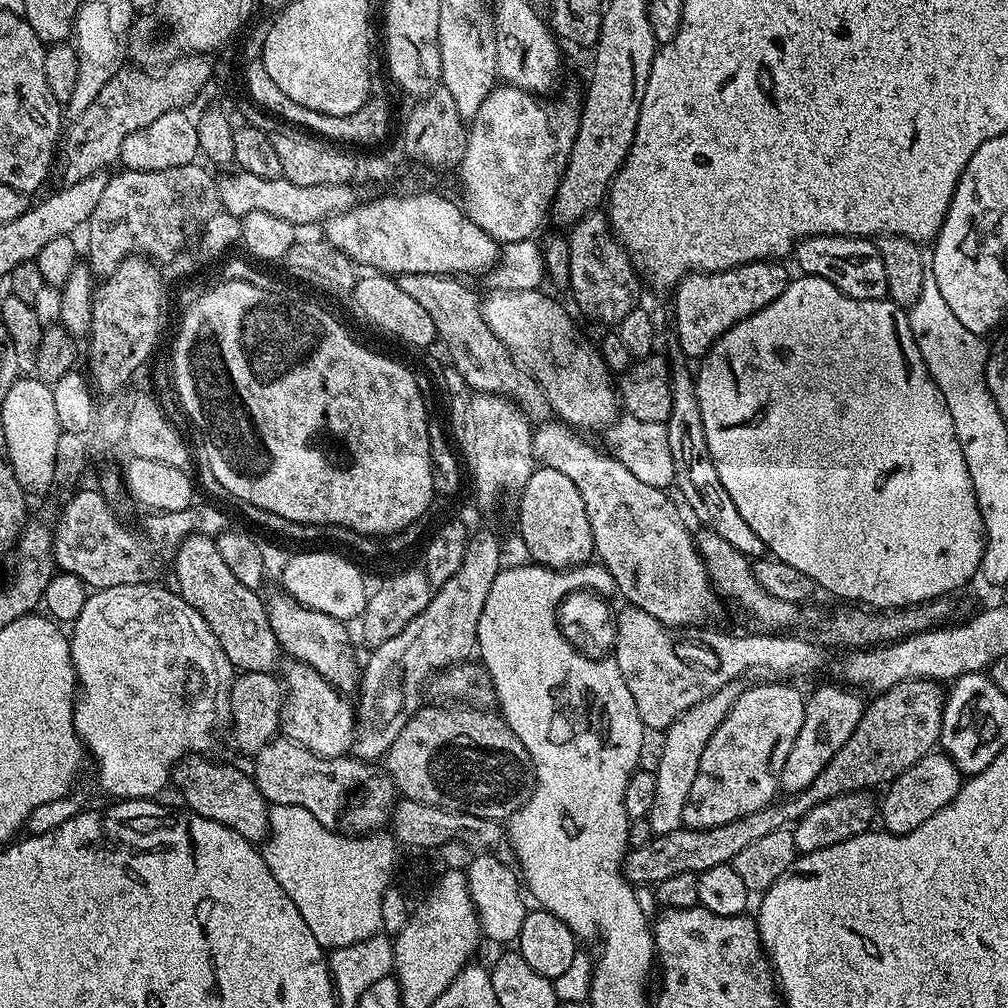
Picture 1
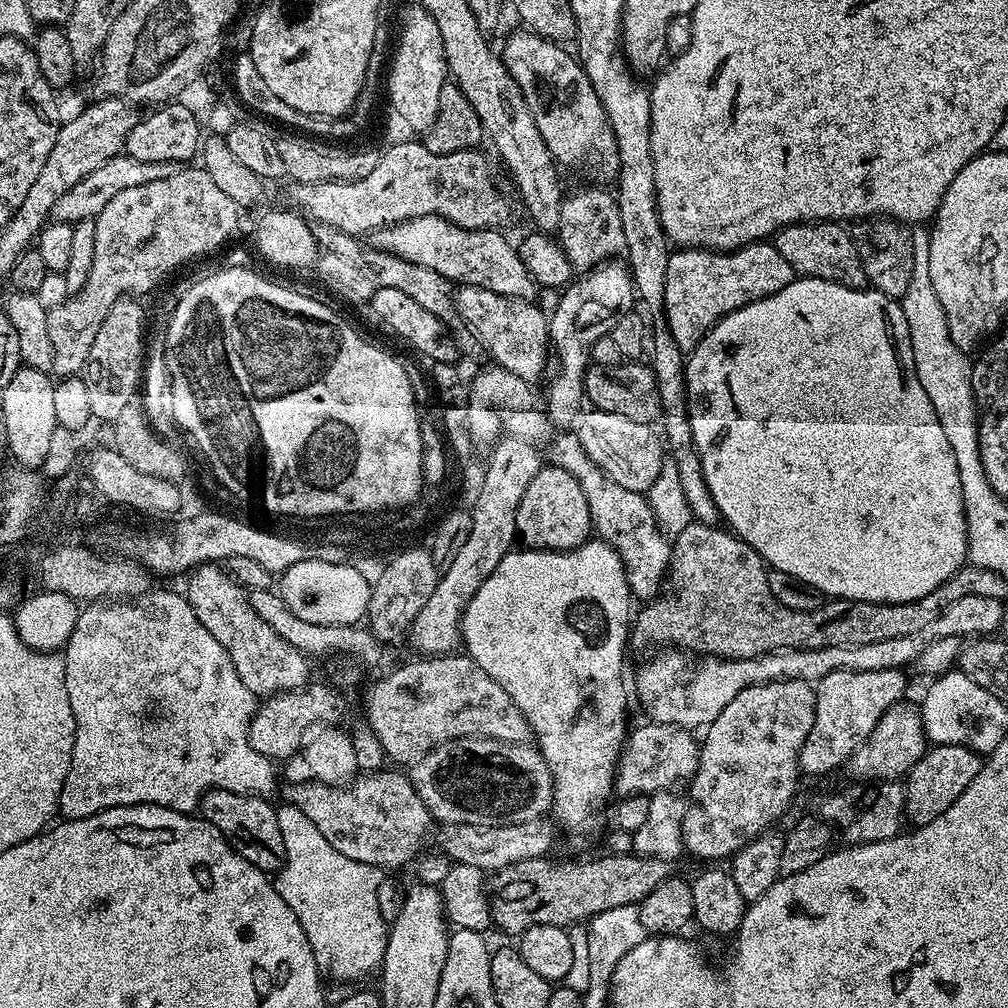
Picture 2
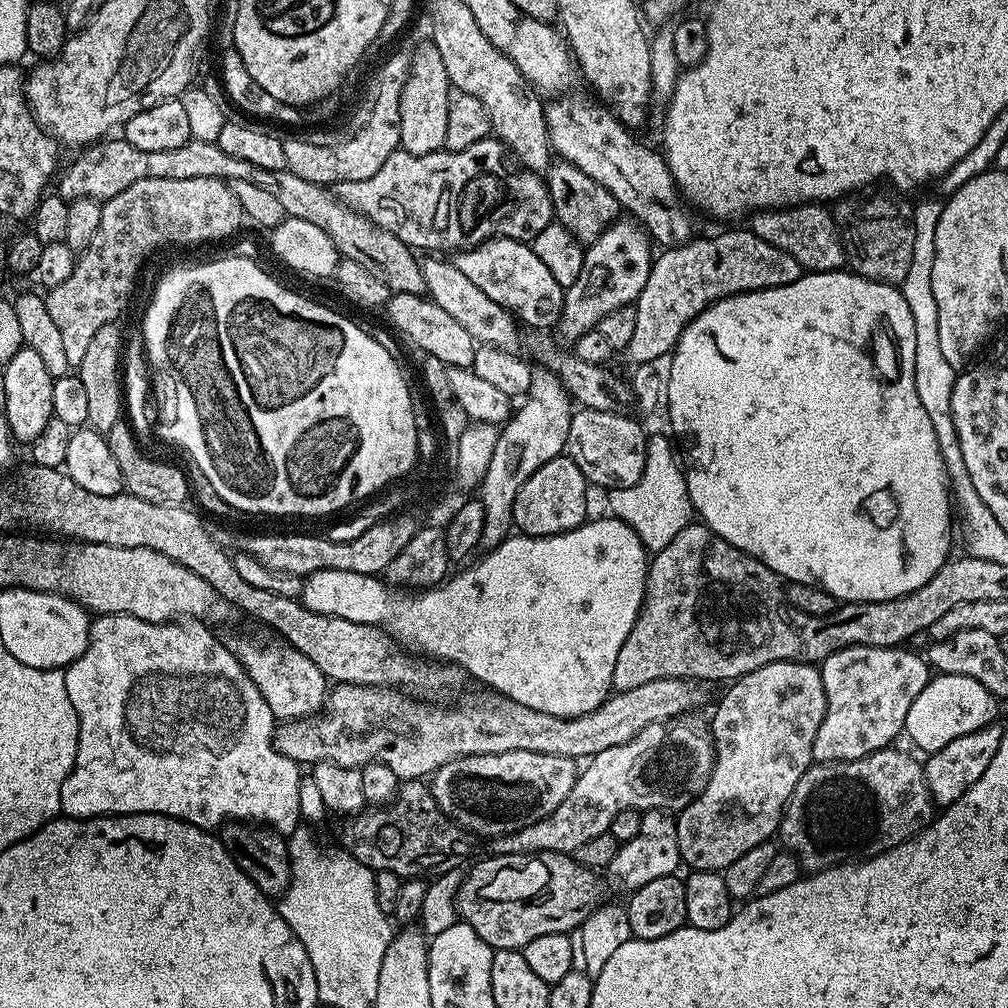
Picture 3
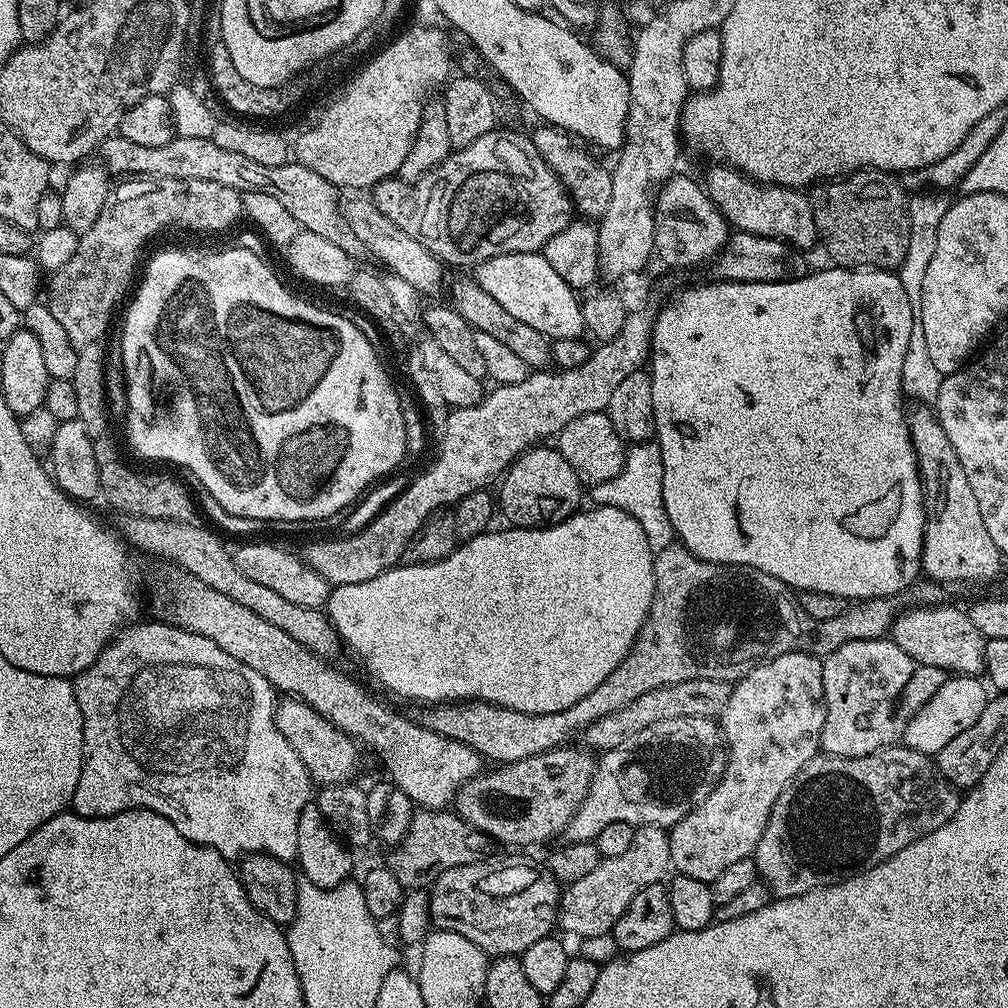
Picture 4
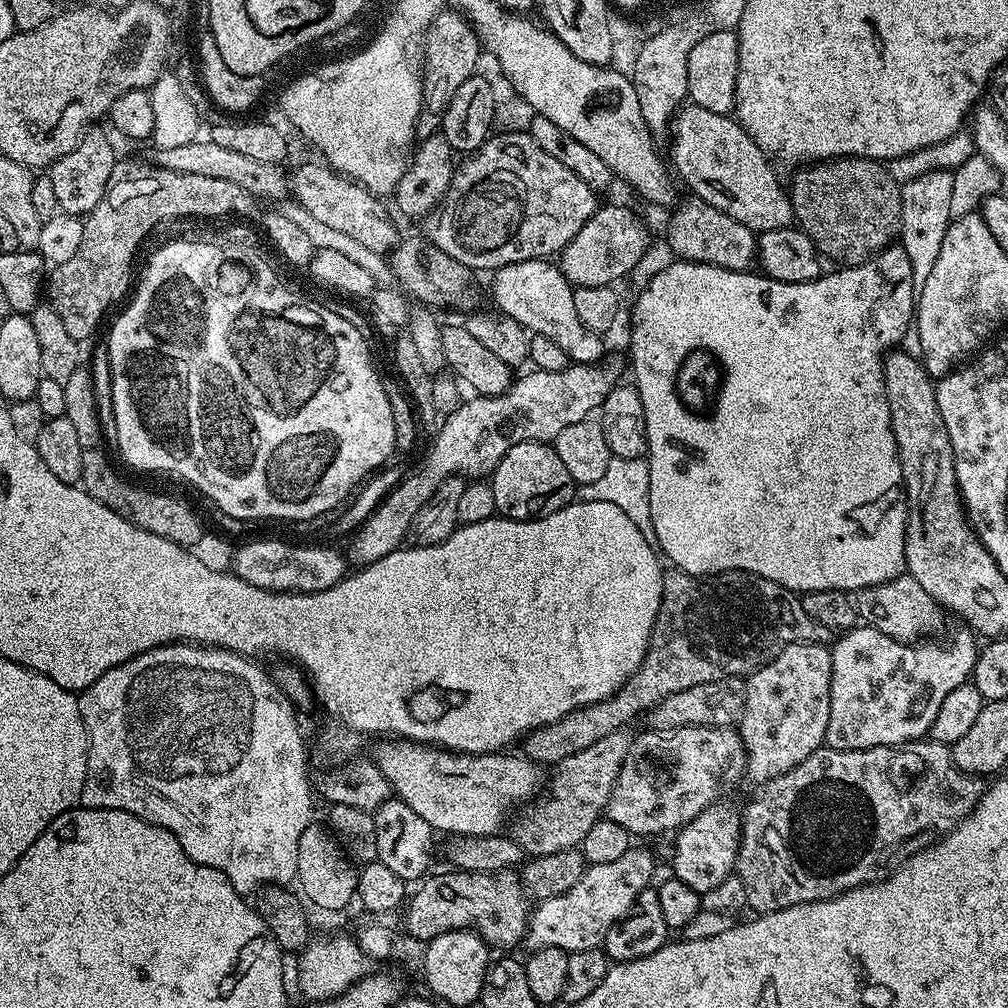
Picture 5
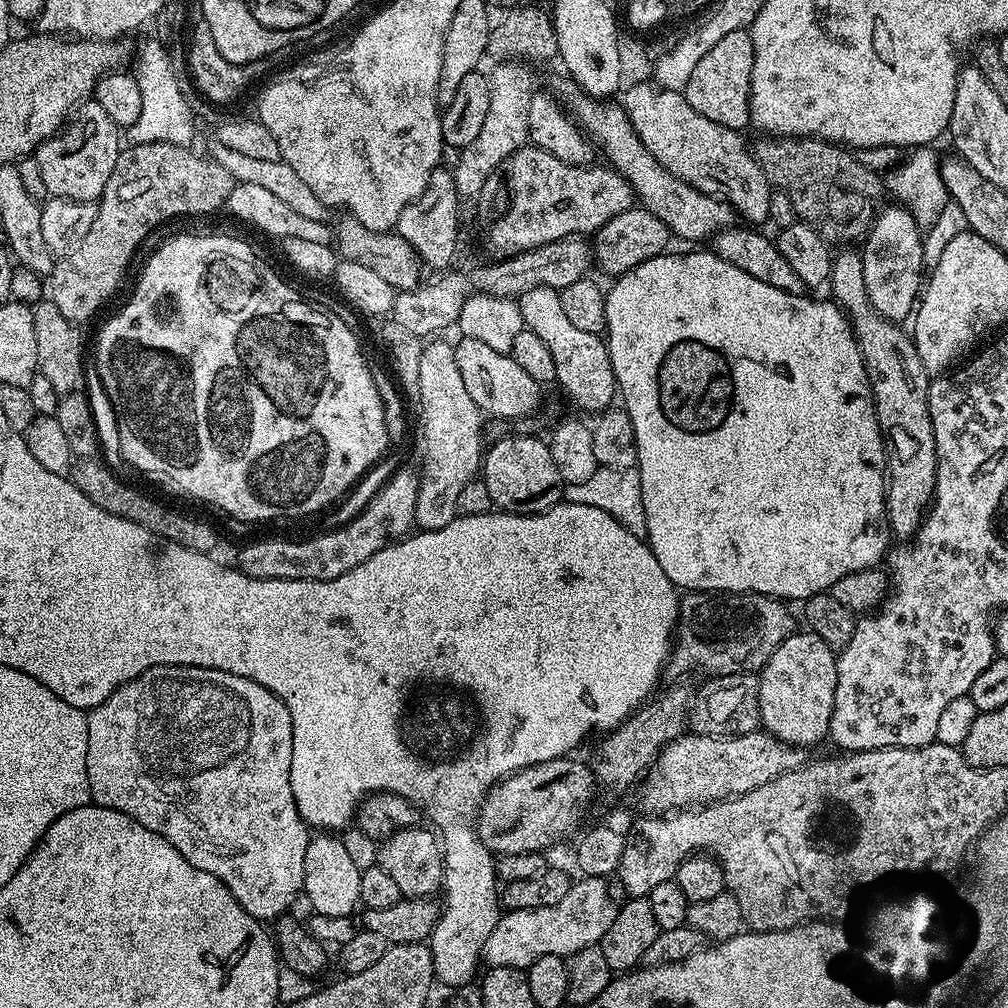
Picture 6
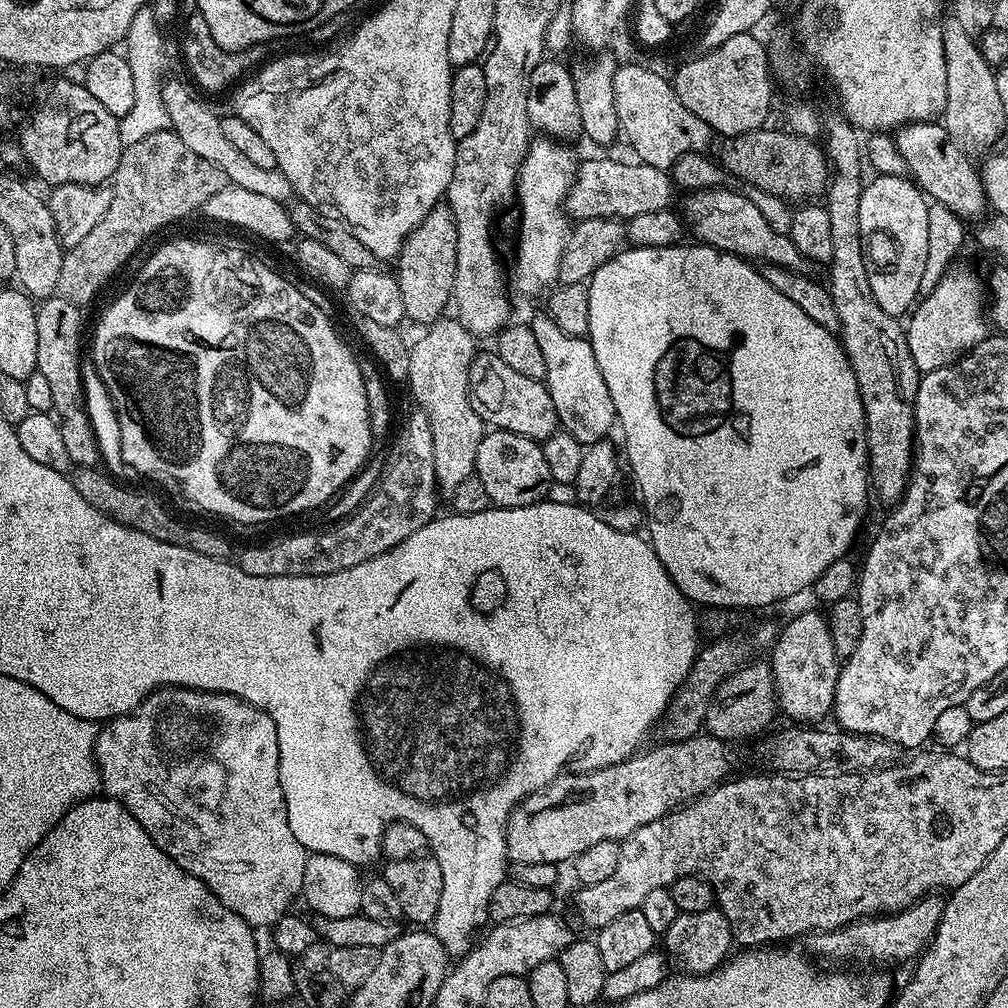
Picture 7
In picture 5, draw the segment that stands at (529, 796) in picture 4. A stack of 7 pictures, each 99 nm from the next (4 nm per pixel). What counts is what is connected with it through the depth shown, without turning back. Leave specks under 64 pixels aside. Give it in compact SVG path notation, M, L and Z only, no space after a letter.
M621 730L606 734L606 738L594 742L594 746L586 746L586 750L570 754L570 758L555 765L553 772L556 773L553 776L551 773L550 776L552 796L541 795L533 799L519 813L520 829L514 832L514 839L523 846L529 857L558 854L558 850L579 848L590 826L594 826L594 822L605 815L608 799L626 762L630 745L630 736L626 733L627 731Z

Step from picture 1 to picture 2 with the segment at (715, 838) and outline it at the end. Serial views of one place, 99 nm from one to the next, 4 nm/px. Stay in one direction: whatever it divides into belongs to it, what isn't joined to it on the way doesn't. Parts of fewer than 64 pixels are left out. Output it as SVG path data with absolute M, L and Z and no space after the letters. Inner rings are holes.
M901 702L892 704L886 714L874 726L874 730L866 743L848 761L847 771L853 772L855 779L860 782L896 782L907 777L908 772L923 757L926 751L924 735L924 720L920 717L919 707L914 703ZM604 854L601 860L580 860L574 864L564 860L559 864L553 858L541 858L518 862L514 866L504 868L495 873L490 880L490 903L492 906L492 923L498 929L509 932L512 938L519 937L520 933L530 930L530 926L539 924L553 924L559 928L573 926L581 920L587 922L592 917L602 914L602 910L614 910L614 906L627 904L639 905L641 900L654 890L662 881L673 875L674 868L667 860L659 860L656 856L642 856L629 854L618 856Z

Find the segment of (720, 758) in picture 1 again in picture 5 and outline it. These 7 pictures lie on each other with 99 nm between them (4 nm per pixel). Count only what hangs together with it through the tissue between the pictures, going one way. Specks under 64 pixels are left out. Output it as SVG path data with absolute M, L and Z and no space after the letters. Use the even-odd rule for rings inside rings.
M791 644L781 650L768 664L747 677L744 686L744 713L738 731L748 754L747 779L763 786L775 776L786 774L798 762L810 758L824 744L826 726L830 722L830 678L832 653L822 644ZM725 802L712 804L702 814L695 816L690 823L675 833L676 845L672 848L672 872L671 875L677 880L686 882L690 890L703 894L706 890L714 890L718 882L722 882L727 876L733 875L736 866L736 856L740 853L740 826L742 816Z

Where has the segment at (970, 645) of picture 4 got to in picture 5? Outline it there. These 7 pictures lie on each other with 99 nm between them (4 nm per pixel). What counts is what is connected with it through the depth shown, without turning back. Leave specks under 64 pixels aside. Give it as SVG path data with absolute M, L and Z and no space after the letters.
M907 574L894 577L890 582L882 582L878 586L862 588L855 593L854 603L856 615L869 628L877 628L891 640L916 642L921 638L928 638L931 632L936 632L944 624L945 613L940 605L914 582L914 578Z

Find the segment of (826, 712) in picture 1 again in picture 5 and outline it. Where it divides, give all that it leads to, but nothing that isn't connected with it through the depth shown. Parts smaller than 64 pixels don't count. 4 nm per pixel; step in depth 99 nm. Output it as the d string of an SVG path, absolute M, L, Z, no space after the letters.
M857 626L843 633L830 648L830 722L826 726L824 744L840 752L853 752L890 748L927 737L946 694L969 683L975 673L977 637L971 631L963 631L954 633L945 648L928 644L932 642L917 646L912 642L891 640L877 628L867 626Z

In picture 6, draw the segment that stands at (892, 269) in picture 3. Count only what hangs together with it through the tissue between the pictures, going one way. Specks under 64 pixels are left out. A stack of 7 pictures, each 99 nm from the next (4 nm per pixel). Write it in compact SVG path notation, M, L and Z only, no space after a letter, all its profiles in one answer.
M781 136L760 138L754 144L754 155L762 166L769 184L790 198L797 221L809 224L832 246L852 246L867 237L872 221L878 215L876 203L885 199L886 189L881 173L866 170L847 147L831 140Z

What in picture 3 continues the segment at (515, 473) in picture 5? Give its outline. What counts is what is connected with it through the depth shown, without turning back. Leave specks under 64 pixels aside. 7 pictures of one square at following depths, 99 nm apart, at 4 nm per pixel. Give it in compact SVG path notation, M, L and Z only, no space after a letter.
M561 454L555 456L546 466L538 466L530 478L518 490L518 498L514 498L512 522L517 533L525 536L557 536L569 532L585 523L588 512L588 479L578 470L571 456Z

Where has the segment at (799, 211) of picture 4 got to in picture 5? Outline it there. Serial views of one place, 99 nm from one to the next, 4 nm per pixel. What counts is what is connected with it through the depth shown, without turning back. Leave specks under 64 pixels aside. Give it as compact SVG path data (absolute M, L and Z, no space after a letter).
M688 102L681 107L677 112L674 121L674 127L671 129L670 137L672 136L672 160L670 156L670 164L674 169L675 175L680 176L688 183L688 192L693 196L697 196L699 200L704 200L710 206L714 206L718 210L722 210L722 214L730 214L730 218L735 218L737 222L742 222L749 228L750 231L757 234L765 232L766 230L778 230L779 228L789 227L793 223L794 217L792 215L792 198L787 187L780 185L780 180L776 177L776 172L772 169L772 164L769 157L762 149L756 145L754 138L750 138L750 134L742 127L740 121L733 118L731 115L723 116L722 114L714 114L714 110L702 110L702 106Z

